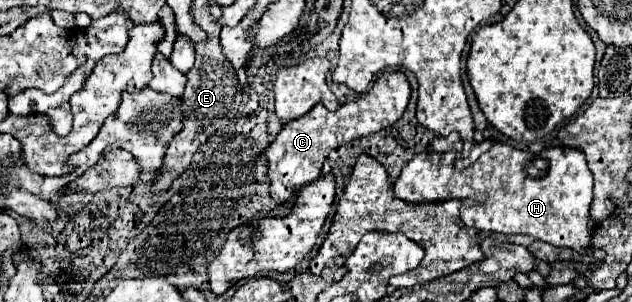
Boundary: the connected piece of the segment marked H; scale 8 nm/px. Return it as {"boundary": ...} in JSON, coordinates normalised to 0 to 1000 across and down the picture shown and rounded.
{"boundary":[[[785,470],[772,503],[766,503],[747,550],[734,563],[718,556],[718,503],[658,510],[655,530],[649,530],[636,556],[636,576],[623,609],[623,642],[627,656],[649,675],[703,669],[712,656],[737,662],[737,682],[731,689],[731,735],[737,748],[747,748],[766,768],[835,775],[848,795],[858,795],[886,821],[905,821],[915,841],[934,841],[937,781],[930,762],[930,695],[937,669],[937,589],[940,583],[930,563],[927,523],[918,497],[880,483],[870,497],[858,497],[854,510],[842,510],[842,503],[823,503],[801,477]]]}

